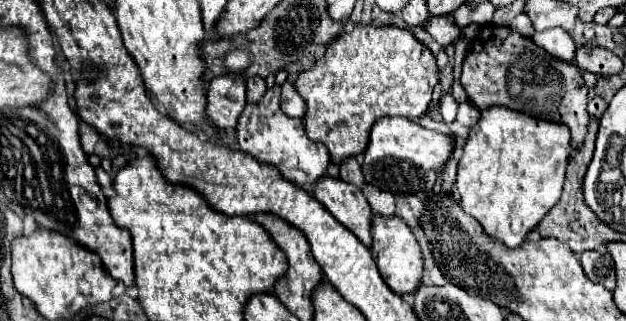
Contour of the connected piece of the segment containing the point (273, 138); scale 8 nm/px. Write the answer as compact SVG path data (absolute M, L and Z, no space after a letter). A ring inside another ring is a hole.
M274 85L270 87L264 97L258 103L248 103L238 119L236 127L236 137L238 137L238 147L256 157L262 163L270 163L278 167L278 171L284 175L284 179L308 187L314 181L318 181L328 167L330 155L322 143L314 143L306 137L304 121L302 119L292 119L282 113L280 109L280 87Z

